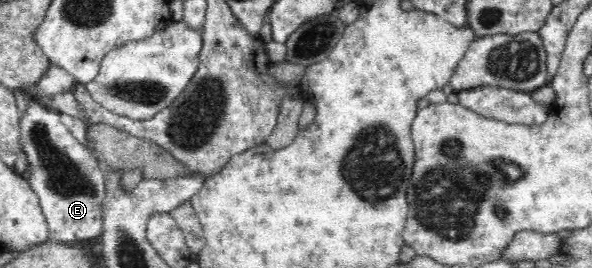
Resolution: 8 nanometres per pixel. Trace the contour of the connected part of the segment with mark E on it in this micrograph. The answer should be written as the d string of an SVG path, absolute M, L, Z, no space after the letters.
M33 97L28 98L20 125L20 148L27 154L32 171L28 182L46 215L48 239L64 244L84 244L99 239L103 231L103 201L106 199L107 184L105 172L91 149L70 133L57 110L44 106Z

